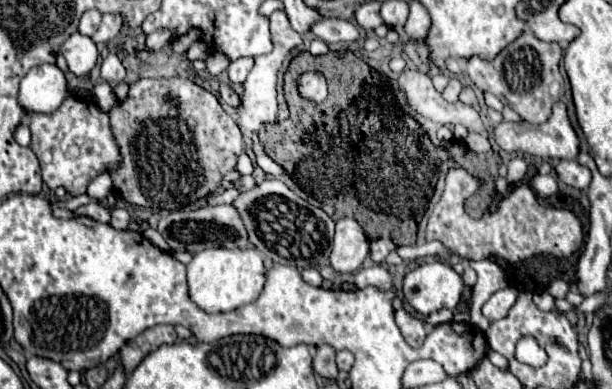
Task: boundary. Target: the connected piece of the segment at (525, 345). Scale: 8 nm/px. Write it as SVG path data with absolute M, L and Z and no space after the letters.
M523 337L523 339L517 343L515 357L517 357L521 363L527 363L527 365L533 365L533 367L539 367L539 365L543 365L543 363L547 361L545 351L535 343L533 337Z

